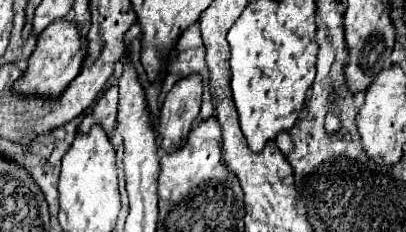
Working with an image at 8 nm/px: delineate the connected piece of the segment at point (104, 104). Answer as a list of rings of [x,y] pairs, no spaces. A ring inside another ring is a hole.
[[[112,84],[94,104],[92,112],[82,120],[78,126],[78,132],[88,132],[94,124],[104,124],[104,130],[108,136],[112,136],[114,122],[118,114],[118,84]]]

